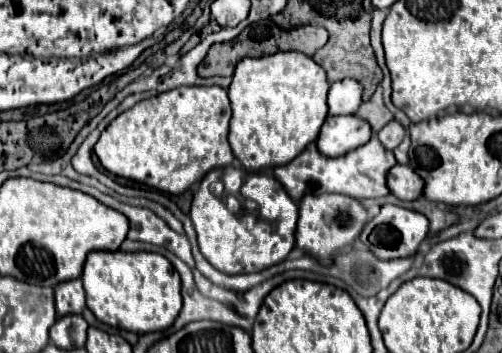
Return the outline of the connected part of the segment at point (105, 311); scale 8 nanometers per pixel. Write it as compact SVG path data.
M95 250L87 256L81 280L89 310L113 328L135 334L161 332L171 328L181 312L181 278L161 254Z

